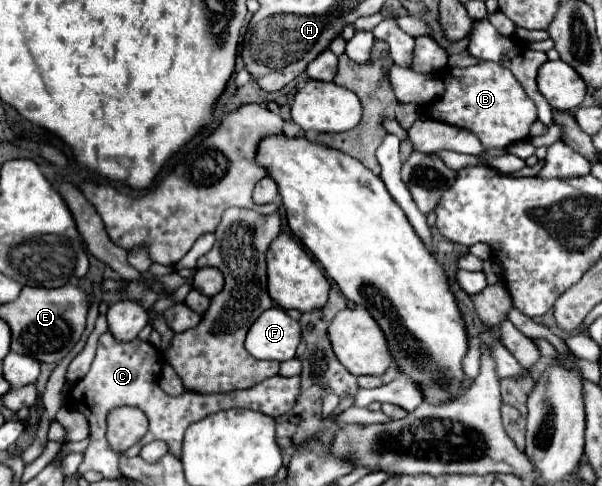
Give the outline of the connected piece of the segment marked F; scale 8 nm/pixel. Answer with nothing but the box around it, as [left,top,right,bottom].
[246,308,300,360]

